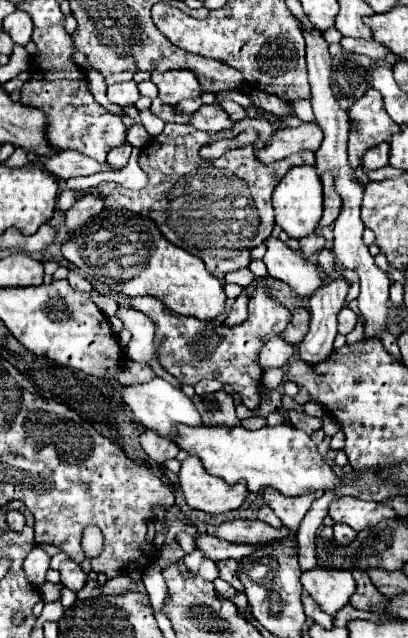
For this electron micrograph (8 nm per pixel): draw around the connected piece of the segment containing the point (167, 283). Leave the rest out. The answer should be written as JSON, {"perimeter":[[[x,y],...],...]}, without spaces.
{"perimeter":[[[165,237],[157,239],[157,243],[153,243],[153,255],[149,257],[149,263],[145,263],[141,275],[137,275],[125,283],[117,283],[117,291],[125,293],[129,297],[143,297],[143,295],[157,297],[175,313],[193,315],[201,321],[211,321],[217,315],[221,315],[223,307],[225,307],[225,299],[227,299],[223,285],[205,269],[203,261],[199,257],[175,247]]]}

